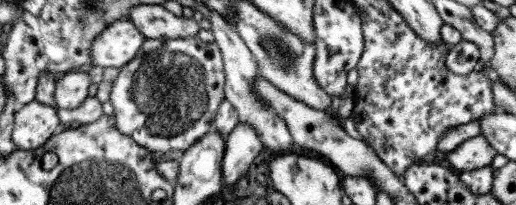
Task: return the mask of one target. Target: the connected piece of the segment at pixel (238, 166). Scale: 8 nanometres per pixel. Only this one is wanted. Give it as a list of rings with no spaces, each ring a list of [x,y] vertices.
[[[239,124],[224,138],[221,161],[222,184],[233,186],[243,177],[257,156],[266,154],[259,136],[249,124]]]

